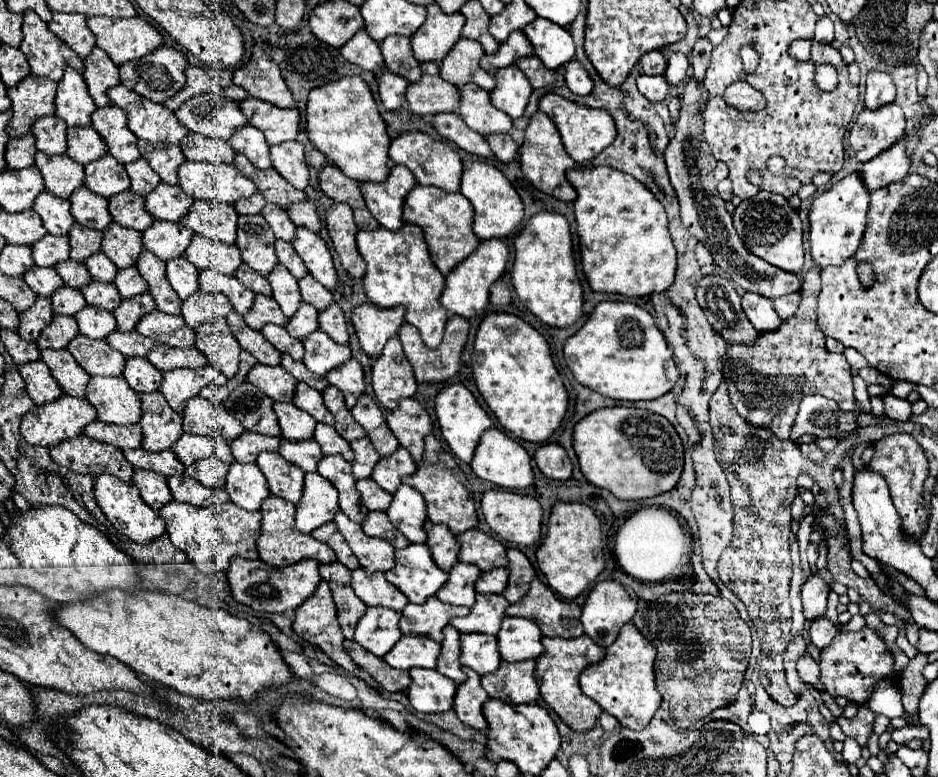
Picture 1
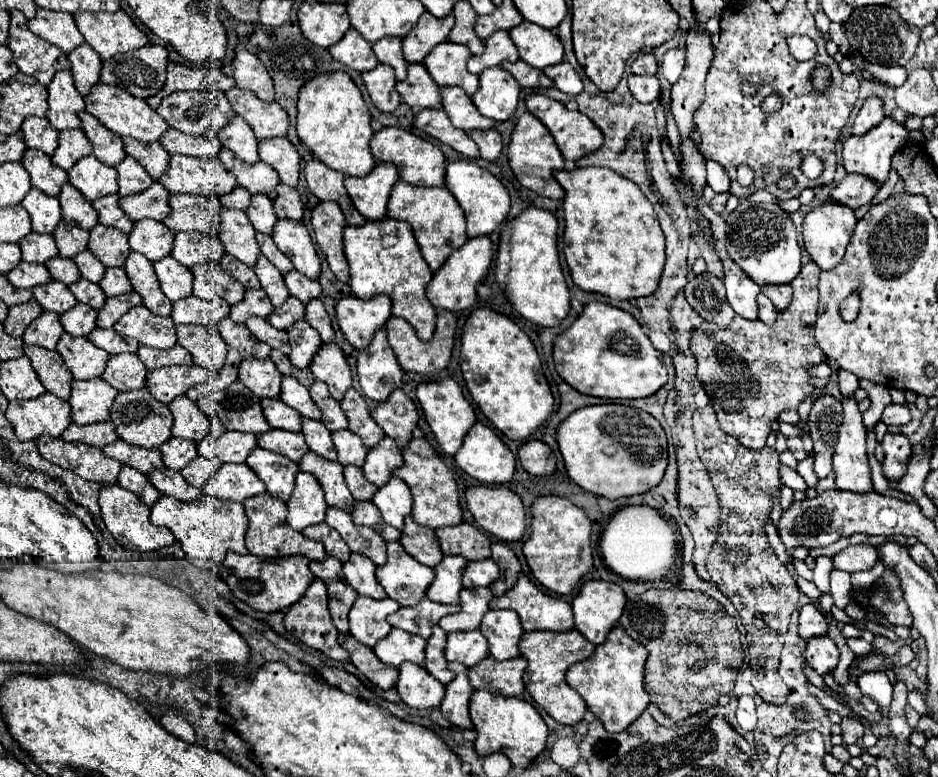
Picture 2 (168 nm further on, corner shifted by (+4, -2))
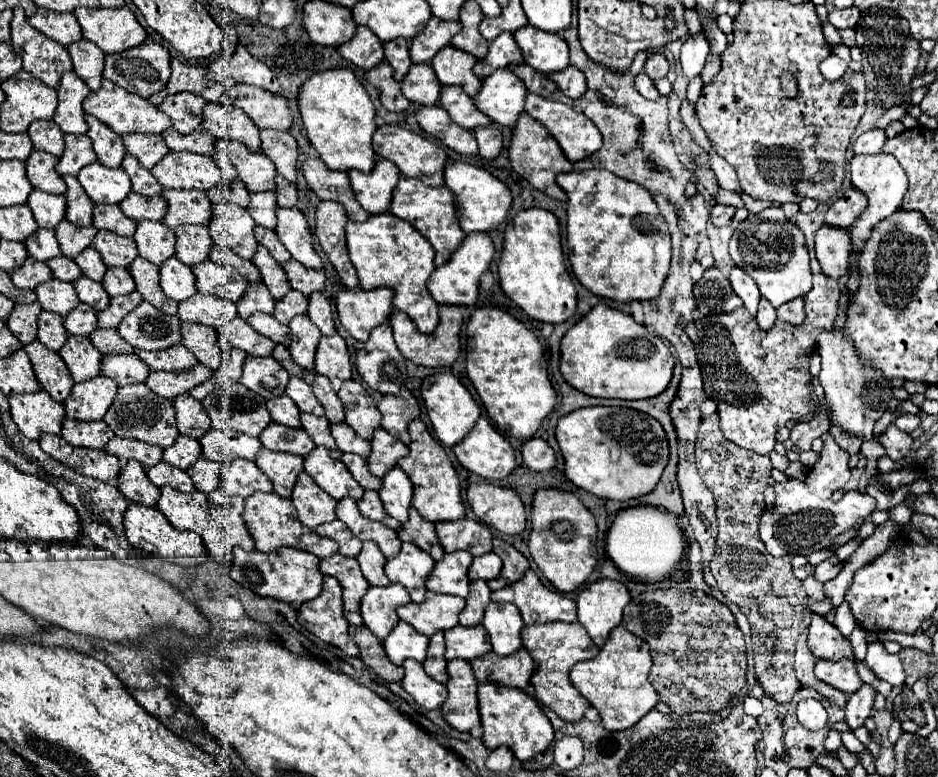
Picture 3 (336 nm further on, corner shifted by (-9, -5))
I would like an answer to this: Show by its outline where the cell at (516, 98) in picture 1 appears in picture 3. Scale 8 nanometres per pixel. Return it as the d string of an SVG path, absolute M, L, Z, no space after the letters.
M497 69L483 79L481 91L473 97L475 107L501 127L513 127L523 113L525 85L509 69Z

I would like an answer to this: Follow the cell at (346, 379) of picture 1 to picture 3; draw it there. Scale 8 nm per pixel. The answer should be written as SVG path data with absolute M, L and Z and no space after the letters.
M323 335L319 339L315 353L315 371L325 375L335 391L339 391L343 381L351 379L351 359L341 335Z

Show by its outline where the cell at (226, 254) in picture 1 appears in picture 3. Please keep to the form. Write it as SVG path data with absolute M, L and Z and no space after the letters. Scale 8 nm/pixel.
M179 225L173 229L173 233L177 237L175 257L181 263L195 267L197 263L207 259L213 241L209 239L209 231L205 225Z

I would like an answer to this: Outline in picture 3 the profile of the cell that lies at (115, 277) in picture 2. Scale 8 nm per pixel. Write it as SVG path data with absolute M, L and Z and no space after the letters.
M109 267L101 285L109 293L109 297L127 295L135 289L135 283L133 283L133 277L129 275L129 269L121 269L121 267Z

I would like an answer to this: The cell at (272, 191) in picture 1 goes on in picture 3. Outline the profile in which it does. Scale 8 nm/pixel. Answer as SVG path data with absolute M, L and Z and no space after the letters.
M219 139L215 143L213 155L209 157L227 179L221 183L231 184L238 178L251 193L275 191L273 177L277 171L273 167L273 161L261 151L249 151L243 143Z

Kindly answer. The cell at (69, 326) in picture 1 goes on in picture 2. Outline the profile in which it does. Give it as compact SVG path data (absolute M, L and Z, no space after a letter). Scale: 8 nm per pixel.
M42 312L24 332L22 340L28 346L42 346L46 350L56 350L60 336L64 334L60 316L56 312Z

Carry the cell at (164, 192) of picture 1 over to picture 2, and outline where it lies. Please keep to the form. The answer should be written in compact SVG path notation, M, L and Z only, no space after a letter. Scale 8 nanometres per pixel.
M154 182L148 190L132 196L120 198L120 208L132 216L134 222L152 218L152 220L164 220L170 214L170 192L162 188L162 184Z

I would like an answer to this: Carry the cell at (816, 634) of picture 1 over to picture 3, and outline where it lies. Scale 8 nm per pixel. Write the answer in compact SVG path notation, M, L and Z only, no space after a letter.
M841 659L841 663L817 661L815 677L821 679L823 683L827 683L827 685L839 689L845 695L851 695L853 691L859 691L859 687L863 685L863 681L857 673L857 665L851 659Z

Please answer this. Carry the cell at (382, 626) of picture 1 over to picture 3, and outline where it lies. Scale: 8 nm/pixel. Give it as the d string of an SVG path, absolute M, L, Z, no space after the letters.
M391 583L389 587L369 587L365 597L361 599L361 615L363 623L379 637L385 639L393 627L399 623L395 609L399 605L409 603L409 593L399 583Z

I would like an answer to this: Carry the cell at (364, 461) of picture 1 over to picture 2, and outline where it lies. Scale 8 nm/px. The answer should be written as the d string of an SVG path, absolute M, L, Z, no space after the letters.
M346 430L346 432L332 432L332 440L338 452L338 462L342 466L350 464L350 466L358 466L362 468L366 462L366 448L360 440L360 436L356 436L354 432Z

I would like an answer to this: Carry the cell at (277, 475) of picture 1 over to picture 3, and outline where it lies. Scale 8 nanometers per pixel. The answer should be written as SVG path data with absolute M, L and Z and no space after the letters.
M261 447L255 465L269 477L275 493L281 497L291 497L297 475L303 471L303 457L283 451L269 451Z

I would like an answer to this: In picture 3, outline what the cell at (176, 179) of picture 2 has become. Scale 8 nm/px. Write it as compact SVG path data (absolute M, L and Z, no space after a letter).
M169 151L153 169L153 177L167 189L211 189L227 181L209 155Z

